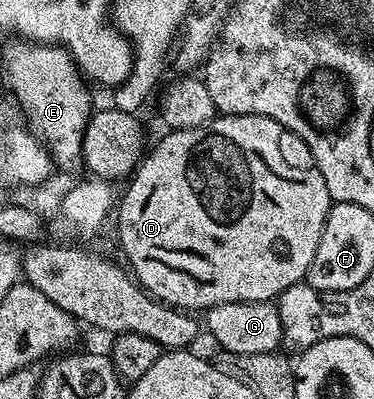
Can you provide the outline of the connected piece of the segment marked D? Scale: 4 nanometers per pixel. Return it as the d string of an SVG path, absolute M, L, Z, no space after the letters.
M221 114L215 115L213 120L209 120L204 126L196 126L195 128L180 128L170 130L165 133L167 136L155 146L154 149L147 151L139 160L137 168L134 169L129 177L130 185L126 188L126 193L121 193L120 199L116 204L116 216L118 212L118 244L122 247L122 252L126 255L125 263L128 265L129 271L132 273L135 280L142 285L145 292L150 293L155 300L161 300L164 304L169 304L171 308L180 308L183 310L205 310L212 306L218 306L224 302L271 302L277 301L278 295L284 290L288 290L288 286L293 284L303 283L306 279L306 271L312 266L312 258L316 258L316 246L320 246L320 234L324 230L324 222L326 215L330 212L332 203L328 194L328 186L324 182L324 178L320 174L320 170L314 164L314 159L310 156L308 146L296 134L292 134L284 126L280 126L280 122L276 122L272 118L264 118L263 116L224 116Z

